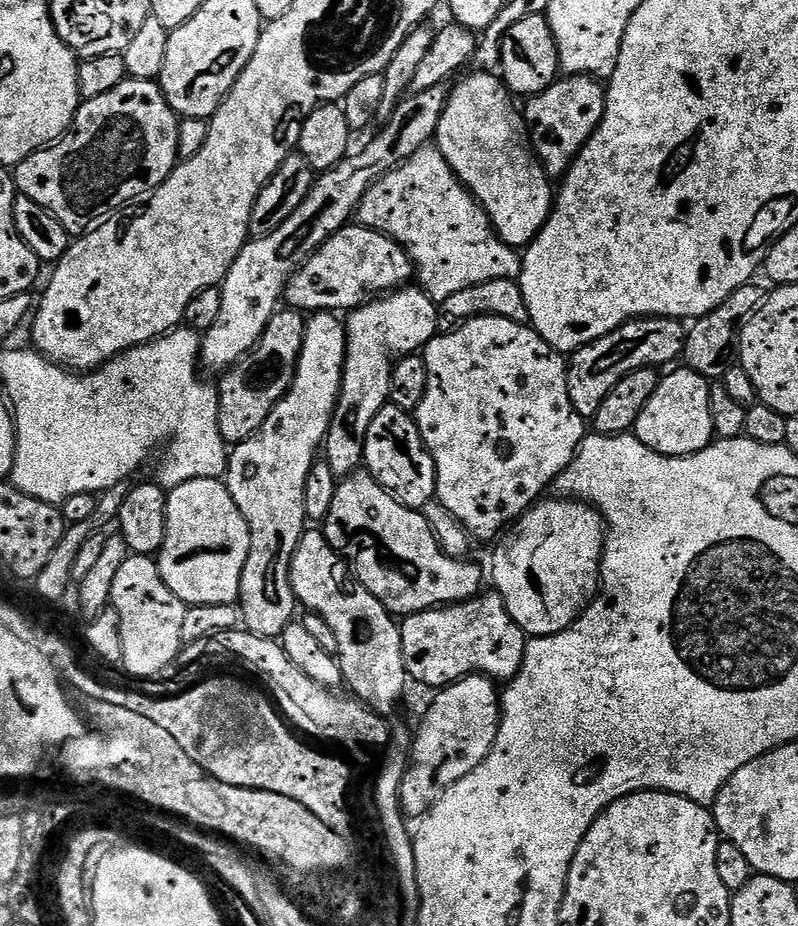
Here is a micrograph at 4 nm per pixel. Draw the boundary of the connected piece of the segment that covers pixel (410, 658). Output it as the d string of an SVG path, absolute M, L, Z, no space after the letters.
M488 591L461 604L428 608L403 617L400 624L402 658L415 683L417 680L420 684L429 684L432 690L439 690L473 674L497 682L507 682L519 674L528 645L526 633L510 618L499 592Z

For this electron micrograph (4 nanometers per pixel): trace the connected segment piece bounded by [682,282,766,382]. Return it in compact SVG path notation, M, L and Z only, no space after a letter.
M749 282L738 290L734 290L734 294L730 294L730 298L726 298L726 302L722 302L717 308L710 310L710 314L701 316L687 329L682 353L683 363L709 382L716 382L724 378L728 372L724 363L727 362L728 355L731 352L733 355L734 349L737 347L740 329L756 313L765 299L765 289L760 289L756 282Z

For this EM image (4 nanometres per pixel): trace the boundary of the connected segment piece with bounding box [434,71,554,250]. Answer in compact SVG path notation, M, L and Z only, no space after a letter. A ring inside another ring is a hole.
M473 71L455 89L449 91L442 118L438 122L435 147L446 158L456 177L464 183L472 197L484 207L496 237L506 246L523 250L542 230L552 212L554 184L544 172L530 147L530 129L524 122L521 109L512 105L513 93L499 75Z

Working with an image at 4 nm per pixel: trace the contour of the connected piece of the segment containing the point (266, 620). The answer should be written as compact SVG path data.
M313 313L305 321L302 354L298 358L298 366L290 390L282 398L282 402L278 402L278 406L270 410L270 418L262 422L260 429L249 440L243 440L242 443L235 445L228 458L226 473L228 493L230 498L234 498L250 530L250 550L246 558L246 566L242 570L238 611L247 631L256 632L260 636L280 637L285 628L293 623L295 616L292 615L295 614L296 608L298 609L298 601L290 582L290 566L296 545L300 543L300 537L306 528L304 514L306 478L310 474L312 465L317 463L324 437L328 435L328 427L342 386L345 343L346 326L335 313Z

